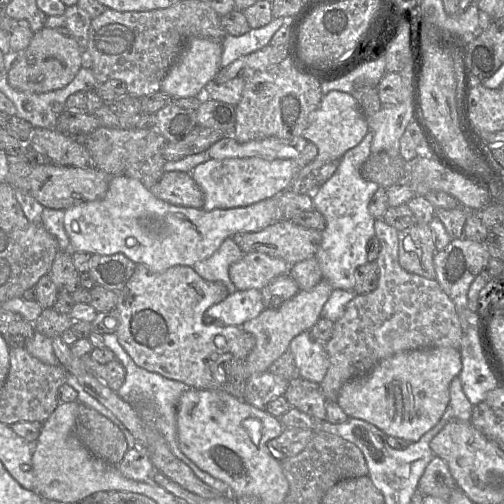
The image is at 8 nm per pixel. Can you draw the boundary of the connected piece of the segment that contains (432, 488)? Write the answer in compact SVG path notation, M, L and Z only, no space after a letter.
M435 455L426 466L419 480L418 489L425 496L435 496L448 501L456 488L456 481L447 464Z

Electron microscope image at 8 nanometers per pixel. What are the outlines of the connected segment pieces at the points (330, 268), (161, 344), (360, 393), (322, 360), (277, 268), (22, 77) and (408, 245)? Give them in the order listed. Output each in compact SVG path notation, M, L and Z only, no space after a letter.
M369 130L358 145L344 153L333 175L311 194L315 209L323 215L326 222L315 257L323 279L329 282L333 290L354 289L354 271L368 262L367 242L375 235L375 218L370 214L368 204L379 185L363 179L360 174L361 164L371 154L372 139L373 133Z
M136 264L124 287L116 292L115 309L119 314L119 324L115 335L120 346L137 366L180 381L191 389L226 390L241 394L246 381L243 362L255 347L255 337L240 326L204 322L206 310L229 295L224 284L205 280L190 266L176 265L156 273L144 264Z
M433 347L394 354L367 373L346 382L340 389L337 403L349 418L373 424L387 436L414 443L441 419L449 403L452 379L462 369L460 350Z
M303 332L292 339L289 351L299 377L320 384L329 367L325 344L313 340L309 332Z
M260 252L245 253L229 267L229 276L237 290L262 290L273 279L290 273L286 261Z
M43 27L34 33L26 49L14 54L13 64L8 71L8 83L17 91L29 93L46 93L62 89L80 70L82 50L71 36L64 36L56 29Z
M414 224L398 231L398 261L407 272L436 280L433 258L436 247L428 224Z

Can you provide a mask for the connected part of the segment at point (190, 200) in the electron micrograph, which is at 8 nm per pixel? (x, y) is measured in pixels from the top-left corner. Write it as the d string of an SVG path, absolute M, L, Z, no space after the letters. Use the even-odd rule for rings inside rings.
M164 172L149 190L158 199L172 205L196 209L203 208L204 205L204 194L191 173Z

